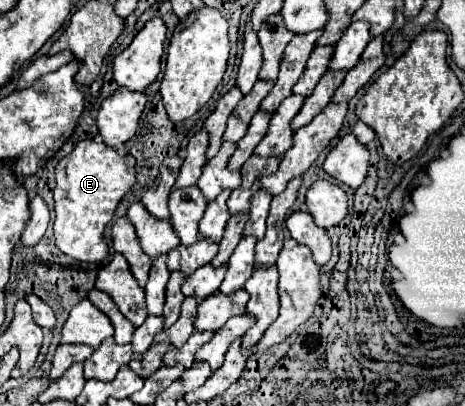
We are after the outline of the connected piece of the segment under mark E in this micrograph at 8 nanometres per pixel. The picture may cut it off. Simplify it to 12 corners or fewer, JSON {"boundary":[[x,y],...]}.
{"boundary":[[82,140],[56,166],[56,246],[108,254],[104,228],[136,160]]}

